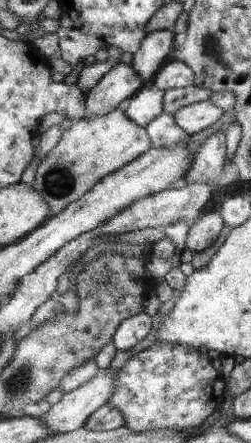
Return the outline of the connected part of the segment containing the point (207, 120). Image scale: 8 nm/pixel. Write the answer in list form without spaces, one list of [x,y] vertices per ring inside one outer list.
[[[209,99],[193,102],[180,108],[173,116],[179,128],[189,136],[201,132],[223,117],[224,110]]]

